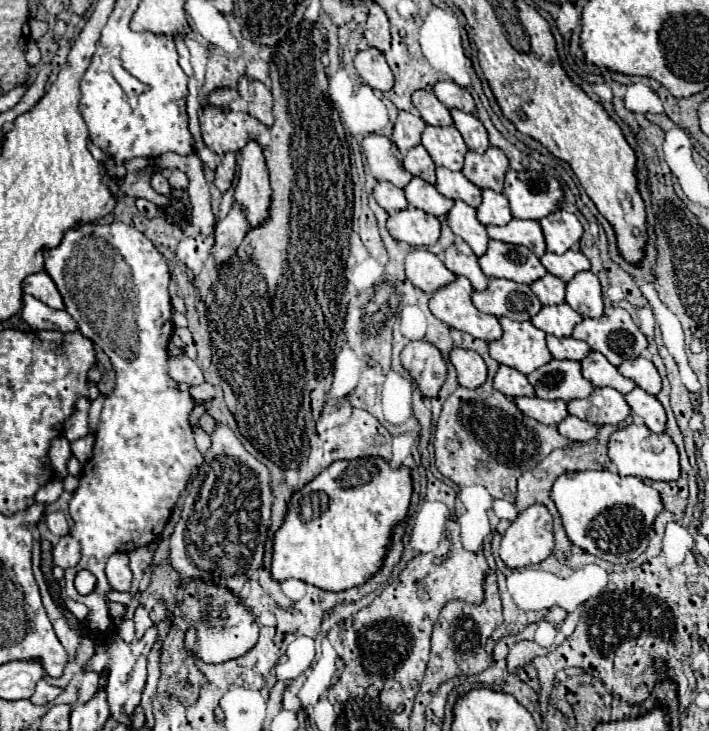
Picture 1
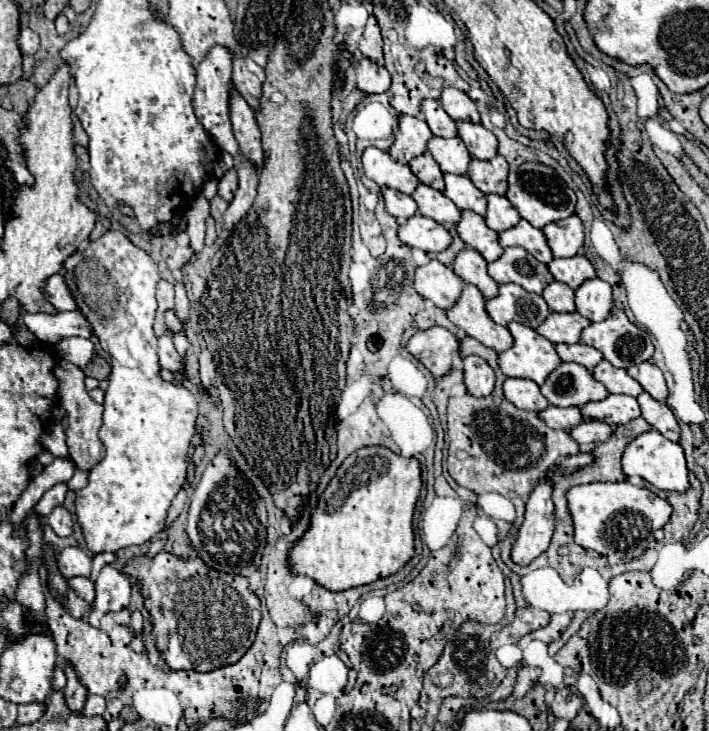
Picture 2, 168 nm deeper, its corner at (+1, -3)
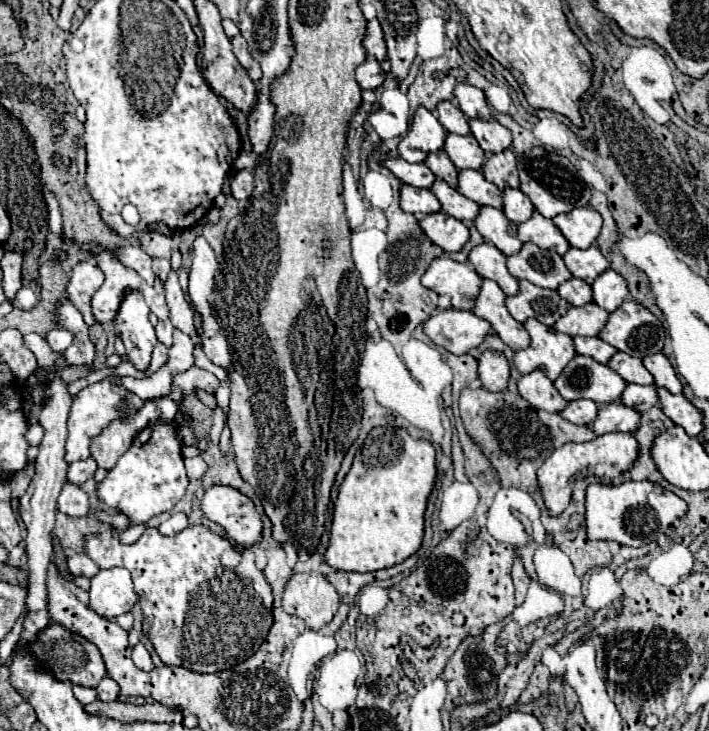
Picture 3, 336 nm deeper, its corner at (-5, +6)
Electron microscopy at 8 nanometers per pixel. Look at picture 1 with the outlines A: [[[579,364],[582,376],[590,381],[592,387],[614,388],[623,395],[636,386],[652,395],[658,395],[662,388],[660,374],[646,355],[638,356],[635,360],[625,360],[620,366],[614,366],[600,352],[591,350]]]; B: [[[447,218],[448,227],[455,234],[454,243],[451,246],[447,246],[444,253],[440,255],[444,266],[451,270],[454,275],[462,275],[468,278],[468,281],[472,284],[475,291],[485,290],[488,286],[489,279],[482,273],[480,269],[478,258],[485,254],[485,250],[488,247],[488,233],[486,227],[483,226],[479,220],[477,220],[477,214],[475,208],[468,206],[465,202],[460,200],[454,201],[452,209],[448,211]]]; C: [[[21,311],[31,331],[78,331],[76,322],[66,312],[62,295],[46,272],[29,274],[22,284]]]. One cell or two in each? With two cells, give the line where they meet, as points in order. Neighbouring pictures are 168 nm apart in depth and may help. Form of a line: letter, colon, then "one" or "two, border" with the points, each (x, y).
A: two, border (617, 366), (616, 368), (636, 385)
B: two, border (455, 237), (458, 236), (478, 257)
C: two, border (23, 293), (29, 293), (56, 309), (64, 309)

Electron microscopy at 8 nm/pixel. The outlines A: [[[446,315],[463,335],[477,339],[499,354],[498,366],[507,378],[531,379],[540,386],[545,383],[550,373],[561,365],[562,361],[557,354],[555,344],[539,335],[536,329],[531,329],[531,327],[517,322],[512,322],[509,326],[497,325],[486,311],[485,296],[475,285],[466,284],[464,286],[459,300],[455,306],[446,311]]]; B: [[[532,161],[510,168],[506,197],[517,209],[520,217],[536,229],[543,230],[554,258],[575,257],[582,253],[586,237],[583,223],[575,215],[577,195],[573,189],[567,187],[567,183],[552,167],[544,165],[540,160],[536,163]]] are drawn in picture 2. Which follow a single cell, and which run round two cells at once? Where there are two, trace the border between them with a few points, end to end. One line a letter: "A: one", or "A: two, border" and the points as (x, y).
A: two, border (508, 326), (513, 343), (505, 350), (497, 353)
B: two, border (574, 214), (549, 222), (542, 229)

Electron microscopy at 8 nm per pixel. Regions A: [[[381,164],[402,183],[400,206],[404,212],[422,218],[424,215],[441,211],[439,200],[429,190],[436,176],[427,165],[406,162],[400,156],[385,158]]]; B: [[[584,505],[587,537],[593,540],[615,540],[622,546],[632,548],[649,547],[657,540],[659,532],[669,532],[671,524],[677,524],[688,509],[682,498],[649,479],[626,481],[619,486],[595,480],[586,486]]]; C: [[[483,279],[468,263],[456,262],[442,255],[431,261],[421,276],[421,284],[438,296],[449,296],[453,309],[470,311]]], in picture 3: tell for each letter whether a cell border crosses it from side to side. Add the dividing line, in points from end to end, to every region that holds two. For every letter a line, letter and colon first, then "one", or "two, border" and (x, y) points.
A: two, border (402, 184), (408, 183), (414, 187), (428, 189)
B: one
C: one

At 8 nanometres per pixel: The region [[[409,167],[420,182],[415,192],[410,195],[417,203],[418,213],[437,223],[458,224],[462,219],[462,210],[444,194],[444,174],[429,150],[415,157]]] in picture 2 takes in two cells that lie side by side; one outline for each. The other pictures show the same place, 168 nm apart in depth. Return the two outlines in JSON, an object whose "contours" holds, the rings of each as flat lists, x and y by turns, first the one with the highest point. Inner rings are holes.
{"contours":[[[429,150,415,157,409,163,409,167,419,179,420,184,429,185,437,191,445,192,444,174]],[[419,184,410,197,417,203,418,213,437,223,458,224,462,219,462,210,459,210,444,192,437,191,429,185]]]}

